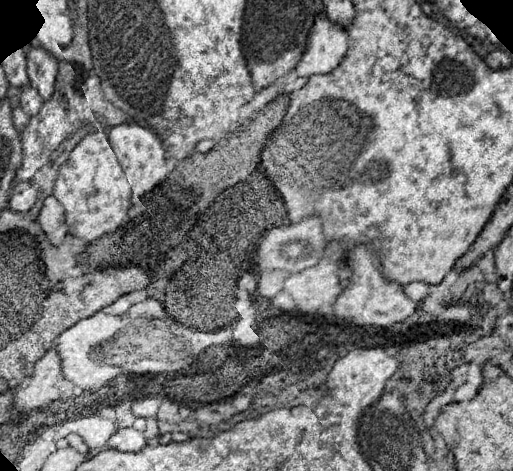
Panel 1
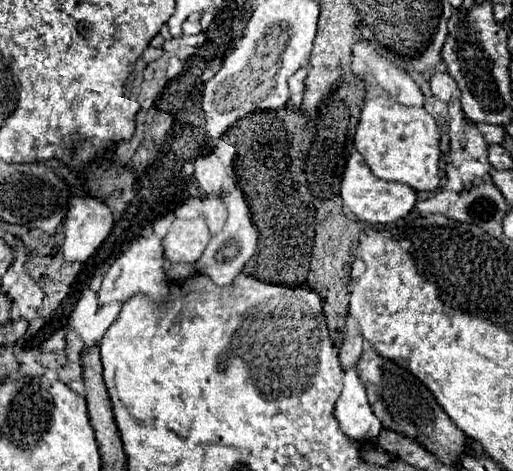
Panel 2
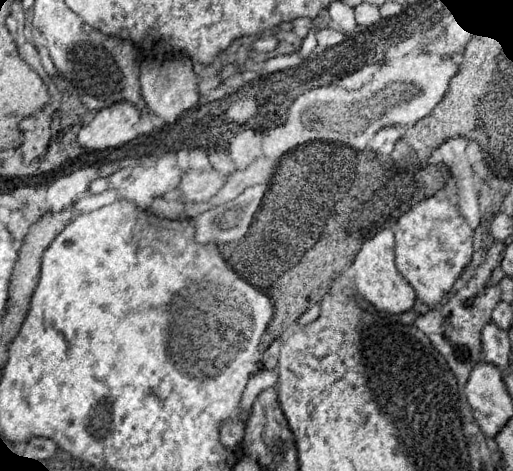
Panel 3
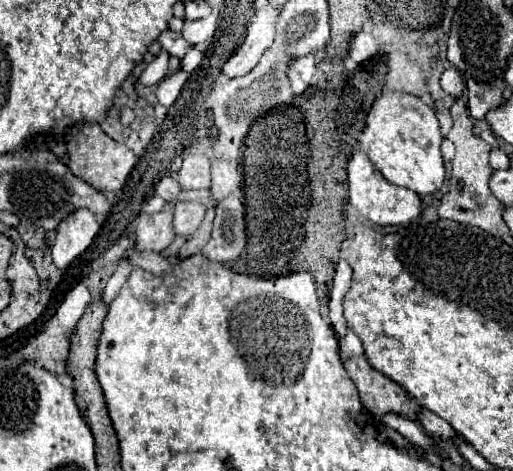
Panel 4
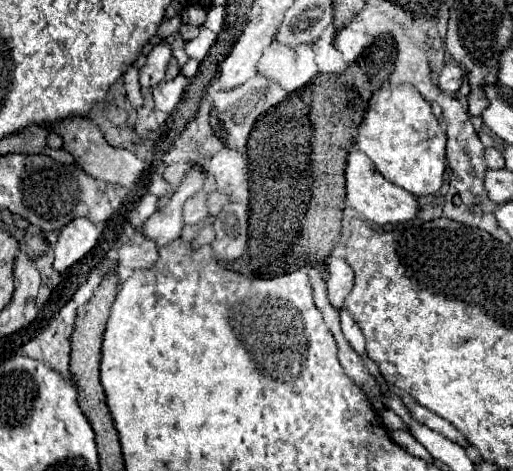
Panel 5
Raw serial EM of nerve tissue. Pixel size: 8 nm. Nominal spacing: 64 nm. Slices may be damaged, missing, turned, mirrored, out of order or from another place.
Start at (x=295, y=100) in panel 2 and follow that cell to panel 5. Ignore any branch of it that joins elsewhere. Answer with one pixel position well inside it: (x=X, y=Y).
(x=291, y=68)

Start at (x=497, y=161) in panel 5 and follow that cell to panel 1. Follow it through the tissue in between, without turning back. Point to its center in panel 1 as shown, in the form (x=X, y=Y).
(x=31, y=101)

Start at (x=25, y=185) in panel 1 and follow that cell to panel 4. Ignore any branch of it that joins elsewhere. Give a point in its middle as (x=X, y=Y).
(x=452, y=83)

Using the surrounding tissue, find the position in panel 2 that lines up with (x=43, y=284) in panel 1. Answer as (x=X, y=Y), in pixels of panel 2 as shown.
(x=365, y=44)

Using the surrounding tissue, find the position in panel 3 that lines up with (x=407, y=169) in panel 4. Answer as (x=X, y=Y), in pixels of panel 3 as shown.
(x=418, y=268)

